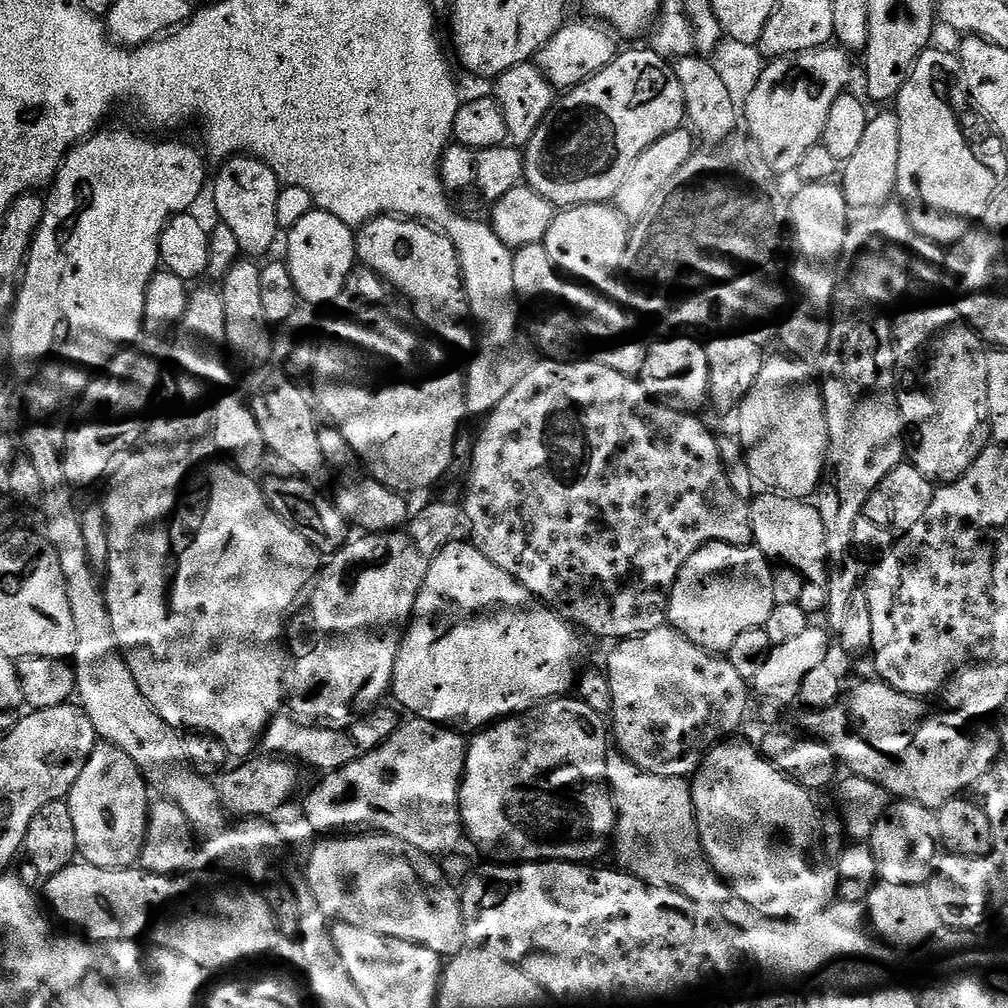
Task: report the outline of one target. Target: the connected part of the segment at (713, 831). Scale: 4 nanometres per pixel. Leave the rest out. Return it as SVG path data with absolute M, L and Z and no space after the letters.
M729 738L716 745L711 752L705 756L704 761L700 763L700 769L696 771L695 776L691 777L692 801L696 811L696 825L700 831L700 841L704 847L704 853L708 856L712 868L724 881L732 887L732 893L746 906L758 910L758 914L769 916L775 920L805 920L814 914L824 912L837 899L840 891L840 876L836 872L836 865L829 860L827 852L822 847L822 812L816 809L816 804L812 801L813 793L801 784L791 779L782 770L778 770L772 763L764 759L761 749L752 744L747 744L740 738Z

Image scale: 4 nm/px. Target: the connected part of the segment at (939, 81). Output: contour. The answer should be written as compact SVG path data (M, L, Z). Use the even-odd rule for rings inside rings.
M936 47L918 57L894 101L900 139L895 195L908 211L915 235L951 246L983 217L1002 177L980 157L964 129L974 108L962 90L959 55Z

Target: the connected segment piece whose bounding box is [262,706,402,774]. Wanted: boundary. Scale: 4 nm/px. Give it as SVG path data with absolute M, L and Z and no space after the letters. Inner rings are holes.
M377 707L371 715L361 719L355 725L354 731L360 735L361 748L347 736L349 734L347 731L338 728L321 728L315 724L303 724L301 720L297 720L291 714L278 714L268 723L268 729L263 734L263 751L269 756L287 758L300 766L309 764L310 767L317 768L320 774L337 772L342 770L342 766L358 759L362 755L362 749L375 748L376 745L386 742L386 738L390 738L390 734L394 734L400 729L401 713L395 707L392 707L393 709L384 707Z

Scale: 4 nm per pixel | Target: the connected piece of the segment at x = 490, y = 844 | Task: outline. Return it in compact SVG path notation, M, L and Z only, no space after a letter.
M557 698L549 700L535 708L515 716L507 716L495 724L477 731L476 737L468 740L468 754L464 767L464 781L461 784L461 816L467 839L473 840L480 848L488 852L501 852L501 857L512 862L547 862L562 860L565 862L596 862L604 851L609 851L610 841L618 832L618 809L612 799L612 789L608 783L606 758L610 751L610 728L605 717L599 716L585 700L579 698Z

